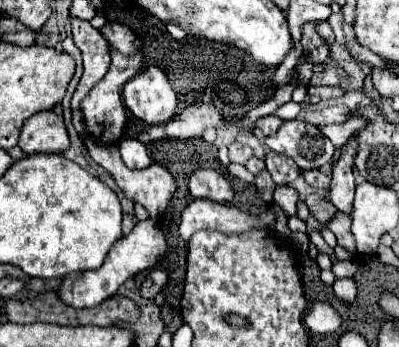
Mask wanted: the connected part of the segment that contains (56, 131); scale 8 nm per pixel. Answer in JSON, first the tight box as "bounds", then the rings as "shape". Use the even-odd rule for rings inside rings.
{"bounds":[18,110,70,154],"shape":[[[42,110],[30,116],[30,120],[26,120],[22,126],[18,146],[26,154],[50,154],[66,150],[70,146],[70,140],[64,118],[52,110]]]}

